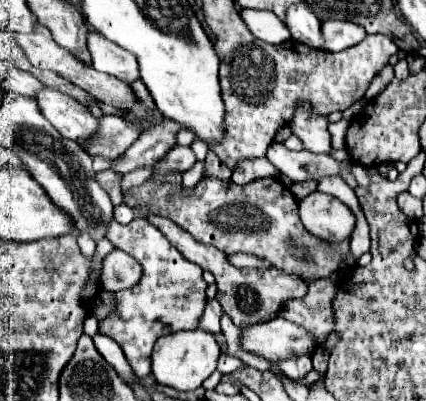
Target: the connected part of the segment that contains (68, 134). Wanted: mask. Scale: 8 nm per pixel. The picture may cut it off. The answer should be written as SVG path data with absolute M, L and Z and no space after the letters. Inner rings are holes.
M44 86L36 94L36 102L40 106L40 112L44 118L56 126L56 130L70 140L86 140L94 134L98 120L82 106L76 102L72 96L54 90L50 86Z

